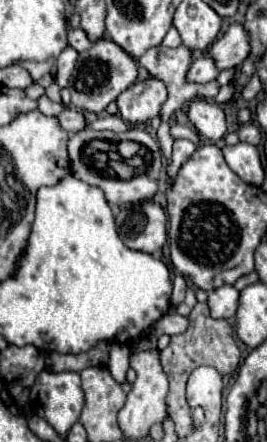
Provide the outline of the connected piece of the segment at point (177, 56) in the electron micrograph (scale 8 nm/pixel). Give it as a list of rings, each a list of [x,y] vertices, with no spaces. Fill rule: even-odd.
[[[153,46],[153,48],[149,48],[141,58],[139,58],[139,64],[151,74],[151,76],[157,76],[157,80],[161,80],[163,84],[165,84],[165,88],[167,88],[167,100],[165,100],[165,104],[161,106],[161,112],[159,112],[159,116],[161,116],[161,126],[157,128],[157,136],[159,136],[159,144],[161,144],[161,150],[163,150],[164,158],[171,158],[173,151],[173,138],[171,138],[171,134],[169,134],[169,118],[171,118],[171,114],[177,110],[177,108],[181,108],[183,104],[187,104],[187,102],[191,102],[191,100],[195,100],[195,98],[205,98],[205,100],[213,100],[217,94],[219,94],[219,84],[205,84],[205,86],[201,86],[201,84],[189,84],[187,80],[185,80],[185,72],[189,70],[189,64],[191,64],[191,50],[187,48],[187,46],[179,46],[179,48],[167,48],[167,46]]]

